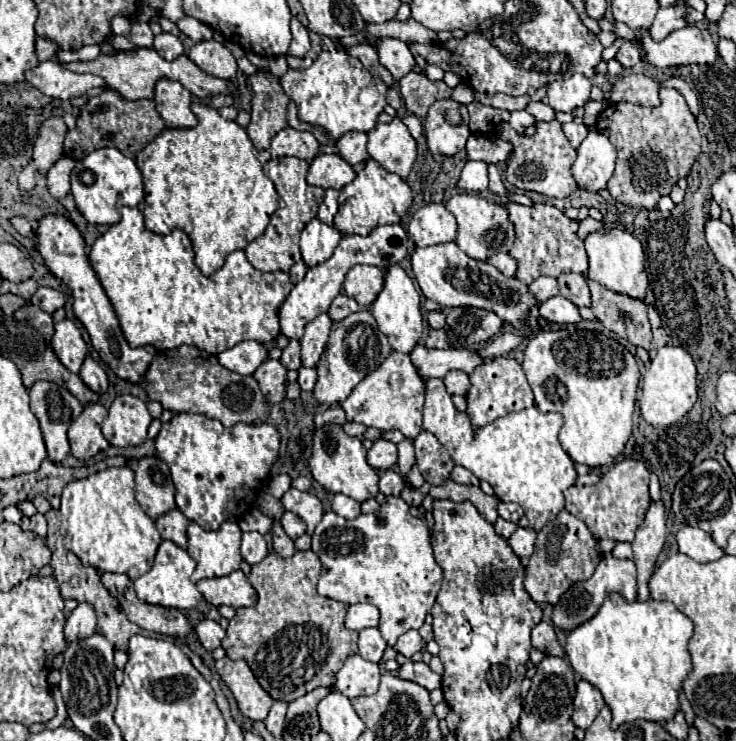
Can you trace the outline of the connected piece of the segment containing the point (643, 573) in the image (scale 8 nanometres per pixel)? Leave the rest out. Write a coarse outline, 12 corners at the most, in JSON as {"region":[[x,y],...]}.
{"region":[[652,502],[636,530],[632,550],[638,596],[648,600],[648,580],[666,542],[664,506]]}

